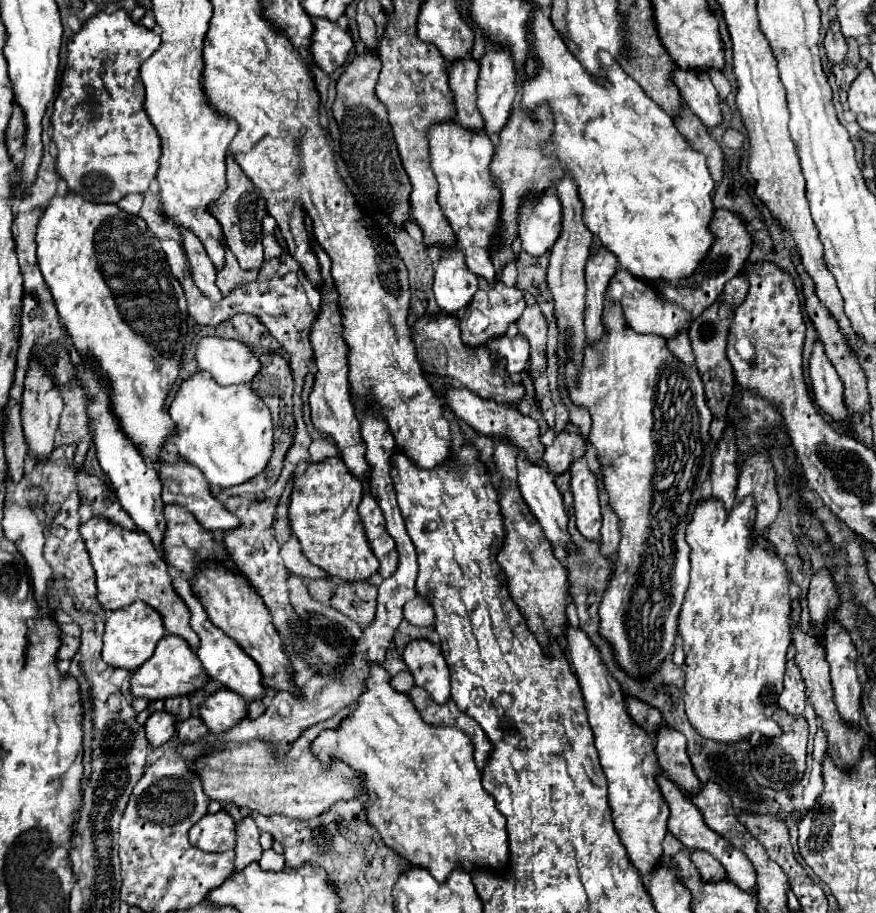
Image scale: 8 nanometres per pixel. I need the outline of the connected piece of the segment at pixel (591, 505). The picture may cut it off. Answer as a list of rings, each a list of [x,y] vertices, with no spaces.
[[[580,457],[570,467],[572,475],[572,493],[574,493],[574,511],[578,531],[592,541],[600,539],[600,501],[598,501],[598,479],[586,465],[586,457]]]

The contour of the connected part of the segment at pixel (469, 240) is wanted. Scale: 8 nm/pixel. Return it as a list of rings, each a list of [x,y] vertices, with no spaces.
[[[456,121],[436,123],[428,131],[430,163],[438,179],[438,203],[444,217],[454,229],[458,247],[464,251],[466,265],[476,275],[496,281],[496,273],[488,255],[490,239],[498,227],[498,189],[492,185],[490,161],[494,157],[494,145],[486,133],[474,133]]]

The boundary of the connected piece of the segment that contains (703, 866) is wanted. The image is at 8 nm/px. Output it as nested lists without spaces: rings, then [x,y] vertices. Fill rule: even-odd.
[[[694,851],[690,859],[692,859],[692,863],[698,867],[704,883],[726,881],[726,871],[724,871],[724,867],[722,867],[710,853],[706,853],[706,851]]]

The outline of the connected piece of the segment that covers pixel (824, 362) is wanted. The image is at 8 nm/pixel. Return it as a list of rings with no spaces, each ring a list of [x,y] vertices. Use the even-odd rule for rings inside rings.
[[[820,339],[812,345],[810,355],[810,383],[814,389],[814,399],[820,409],[830,413],[838,421],[848,421],[850,415],[842,401],[842,381],[834,373],[830,359],[824,353],[824,345]]]

